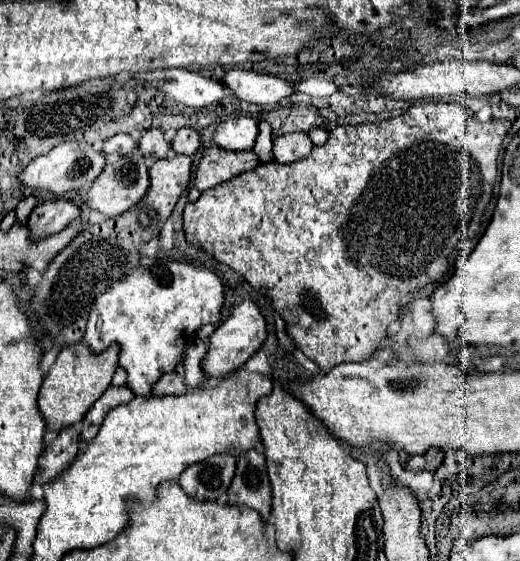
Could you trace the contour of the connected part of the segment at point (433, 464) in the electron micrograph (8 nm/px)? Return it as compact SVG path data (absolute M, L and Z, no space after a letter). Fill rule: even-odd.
M429 448L425 454L423 454L423 458L425 458L425 462L427 462L427 466L425 466L425 470L437 470L439 468L439 464L443 462L443 450L439 450L439 448Z

